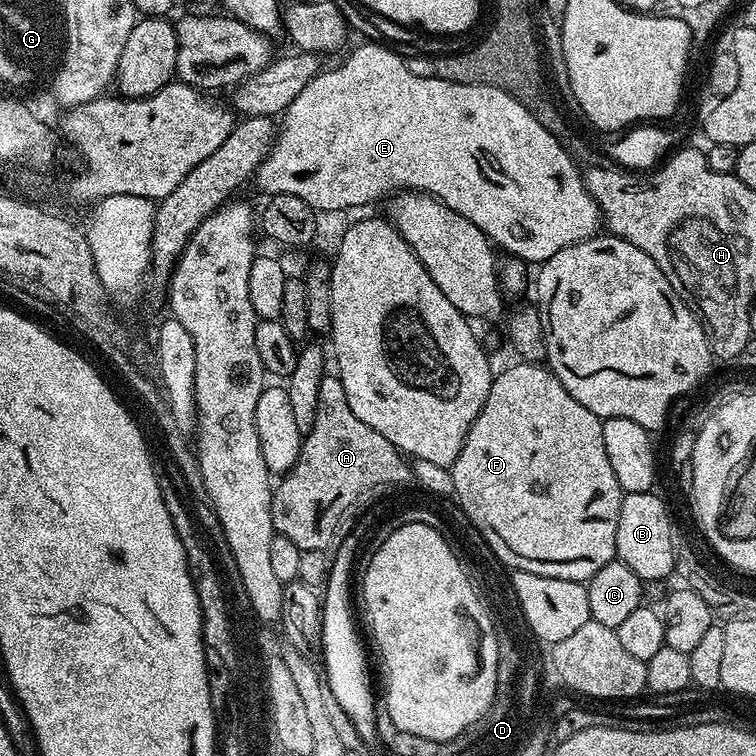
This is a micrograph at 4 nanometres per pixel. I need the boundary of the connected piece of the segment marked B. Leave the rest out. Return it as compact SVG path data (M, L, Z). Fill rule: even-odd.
M655 491L629 492L621 499L618 514L618 534L616 535L617 557L641 582L664 580L673 575L675 569L675 546L671 542L671 530L674 519L668 511L663 495L656 496Z

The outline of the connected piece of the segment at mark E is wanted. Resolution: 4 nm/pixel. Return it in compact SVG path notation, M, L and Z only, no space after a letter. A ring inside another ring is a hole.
M364 42L361 45L361 48L354 49L341 62L340 68L332 68L329 72L328 69L321 70L310 82L306 82L302 94L298 94L282 114L278 124L278 135L268 155L261 160L259 168L254 173L255 179L260 179L261 186L268 191L268 194L294 194L306 201L317 213L323 214L323 212L344 212L347 208L360 208L371 200L383 201L405 190L424 192L427 196L438 198L446 206L450 206L450 210L462 214L462 218L470 218L470 222L474 222L478 230L485 232L497 249L505 248L510 252L508 254L511 257L532 266L543 264L545 260L558 254L558 250L588 240L601 231L600 208L596 205L596 200L590 194L588 187L584 185L582 168L575 164L577 161L573 153L565 149L561 137L555 136L548 130L522 102L510 94L496 91L494 85L451 84L439 80L437 76L418 78L417 75L410 74L406 59L401 53L393 52L391 48L385 48L383 44L375 42Z

